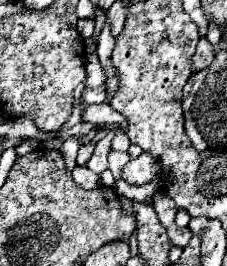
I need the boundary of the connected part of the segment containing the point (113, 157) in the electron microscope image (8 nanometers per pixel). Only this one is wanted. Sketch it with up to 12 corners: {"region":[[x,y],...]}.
{"region":[[110,153],[108,169],[120,179],[122,167],[128,163],[128,153]]}

